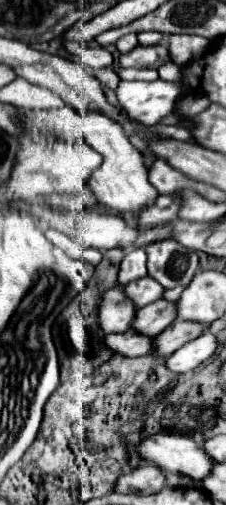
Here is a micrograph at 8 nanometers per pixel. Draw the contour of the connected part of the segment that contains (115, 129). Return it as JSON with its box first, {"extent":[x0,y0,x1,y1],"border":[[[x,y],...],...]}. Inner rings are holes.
{"extent":[32,107,160,215],"border":[[[72,107],[50,109],[50,111],[34,111],[32,129],[38,129],[40,133],[54,133],[56,131],[56,135],[58,137],[62,135],[62,139],[82,137],[82,139],[86,139],[86,143],[94,151],[98,151],[104,157],[102,165],[90,177],[90,189],[92,189],[98,205],[106,205],[108,209],[112,209],[116,213],[138,215],[142,209],[154,205],[154,201],[158,199],[160,193],[148,181],[148,169],[144,167],[142,153],[130,145],[122,127],[116,121],[112,121],[110,117],[106,117],[104,113],[94,111],[94,113],[84,115],[84,113],[78,113]]]}

